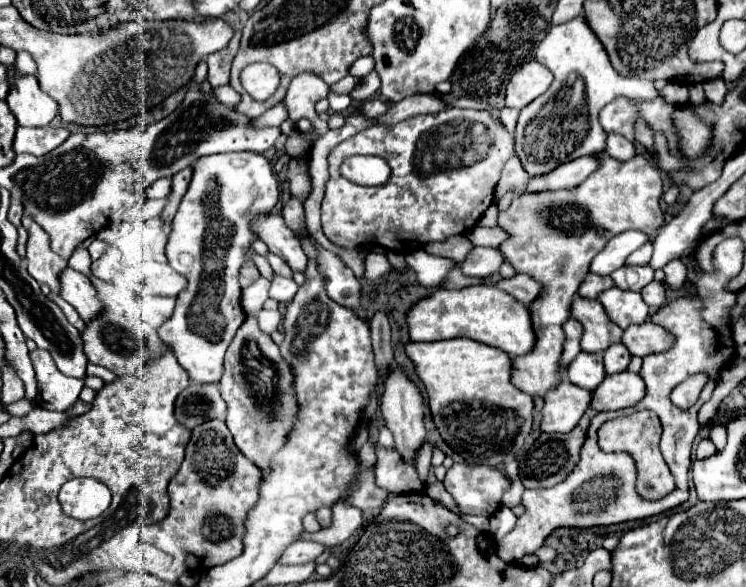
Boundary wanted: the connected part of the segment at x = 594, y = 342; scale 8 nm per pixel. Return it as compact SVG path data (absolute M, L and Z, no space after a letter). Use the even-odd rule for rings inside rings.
M575 297L573 307L569 307L569 317L583 323L581 349L585 353L601 353L609 345L621 341L621 329L615 331L615 325L607 319L603 305L597 299Z

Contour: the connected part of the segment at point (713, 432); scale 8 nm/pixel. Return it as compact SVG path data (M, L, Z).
M713 422L709 429L709 438L714 443L717 450L723 449L727 435L725 435L725 427L721 423Z

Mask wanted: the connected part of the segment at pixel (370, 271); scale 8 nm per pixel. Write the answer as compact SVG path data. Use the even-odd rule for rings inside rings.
M370 251L369 255L365 258L364 277L368 281L375 282L391 270L392 267L385 254L378 254L374 251Z

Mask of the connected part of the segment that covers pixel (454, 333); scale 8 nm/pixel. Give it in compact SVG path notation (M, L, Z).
M493 285L437 289L429 297L423 297L415 305L411 305L411 309L405 313L405 323L411 341L441 341L467 337L497 347L511 357L529 353L535 343L527 307Z

